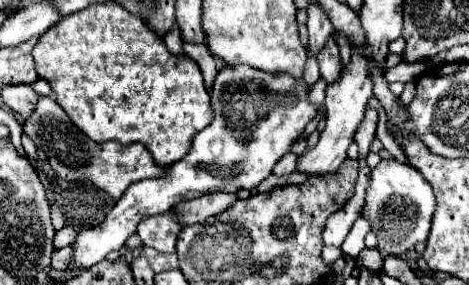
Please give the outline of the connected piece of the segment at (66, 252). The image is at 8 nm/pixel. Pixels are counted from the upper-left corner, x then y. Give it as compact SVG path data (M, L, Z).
M67 245L67 247L63 247L63 249L57 249L53 255L55 255L55 257L51 259L53 269L65 269L65 267L67 267L67 261L71 261L71 245Z

